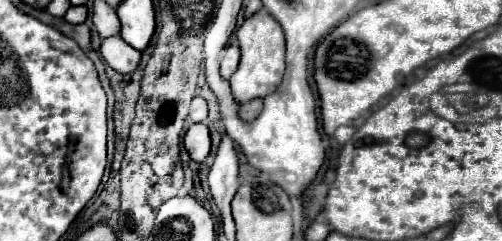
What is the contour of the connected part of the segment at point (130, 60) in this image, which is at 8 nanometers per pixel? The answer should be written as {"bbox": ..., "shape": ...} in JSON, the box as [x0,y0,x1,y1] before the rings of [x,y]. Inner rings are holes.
{"bbox":[100,36,142,74],"shape":[[[120,36],[102,40],[100,54],[108,62],[108,66],[120,74],[132,74],[132,70],[138,70],[140,56],[142,56],[138,50],[128,46]]]}

